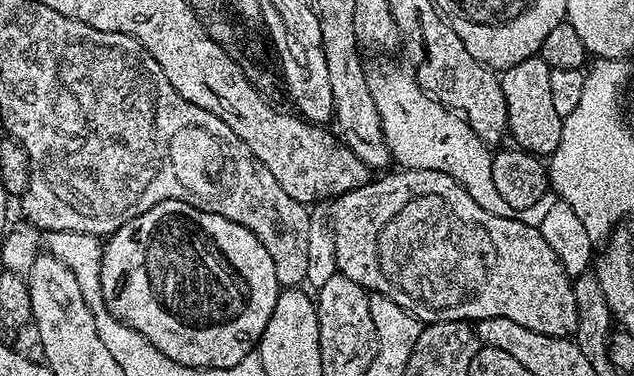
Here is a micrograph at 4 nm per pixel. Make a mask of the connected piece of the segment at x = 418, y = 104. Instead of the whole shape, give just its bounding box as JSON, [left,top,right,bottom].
[368,71,487,199]

